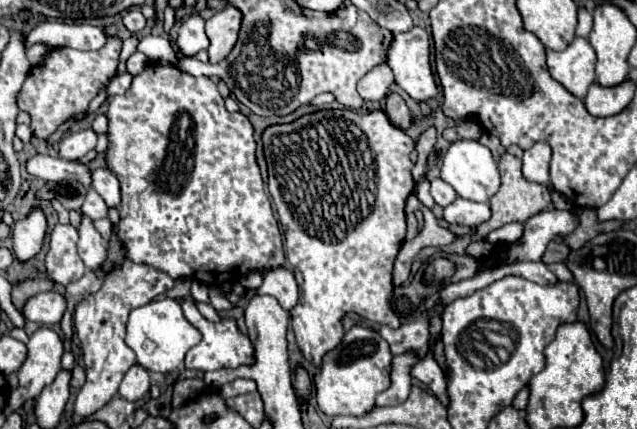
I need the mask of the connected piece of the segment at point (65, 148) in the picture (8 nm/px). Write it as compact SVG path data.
M93 130L69 132L59 142L59 158L63 158L63 160L79 160L89 150L93 150L95 144L97 144L97 134Z

